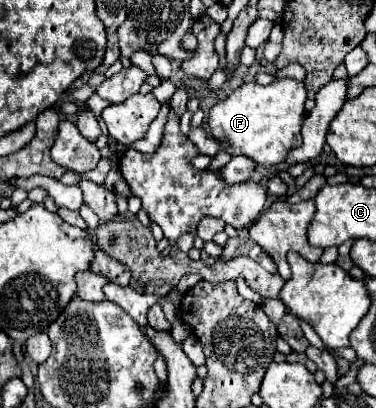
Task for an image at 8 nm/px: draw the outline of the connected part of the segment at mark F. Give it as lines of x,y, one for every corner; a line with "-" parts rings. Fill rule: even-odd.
284,78
274,80
268,86
260,86
254,82
242,84
228,98
210,108
210,134
230,156
242,154
246,158
252,158
252,162
256,162
258,166
280,164
286,160
290,148
302,144
300,126
304,122
304,102
304,82

